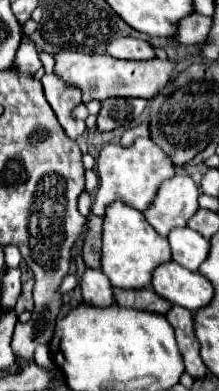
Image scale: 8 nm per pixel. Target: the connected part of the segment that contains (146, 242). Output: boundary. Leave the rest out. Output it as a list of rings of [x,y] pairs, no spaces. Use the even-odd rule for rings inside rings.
[[[110,204],[104,216],[104,232],[102,232],[102,272],[110,278],[116,288],[124,290],[142,290],[152,282],[152,272],[160,264],[172,260],[168,238],[156,234],[156,230],[148,224],[142,212],[126,204]]]

